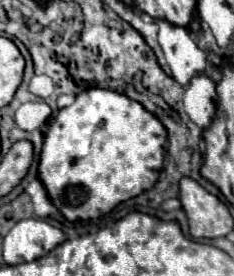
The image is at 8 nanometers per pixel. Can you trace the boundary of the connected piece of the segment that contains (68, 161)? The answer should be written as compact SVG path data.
M95 87L79 93L75 103L51 121L41 151L39 179L65 219L97 219L157 183L165 143L167 129L141 103L113 89Z

